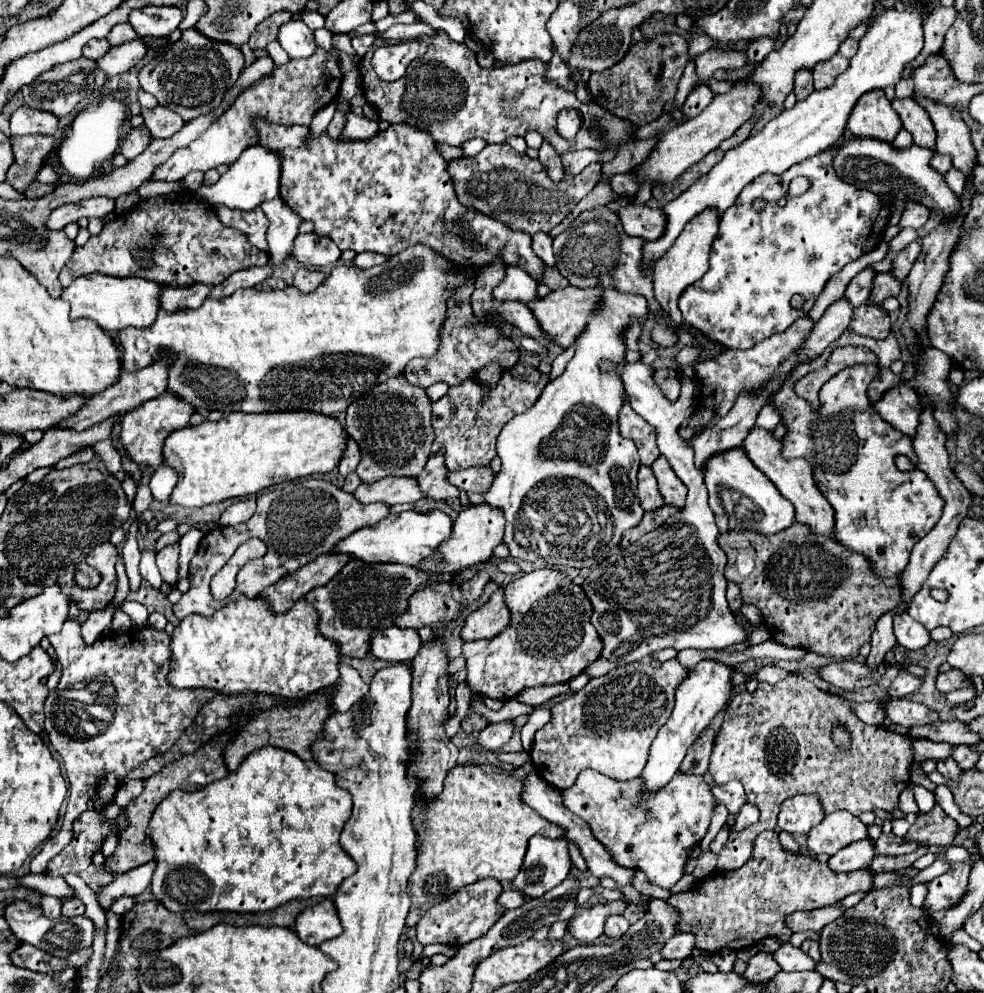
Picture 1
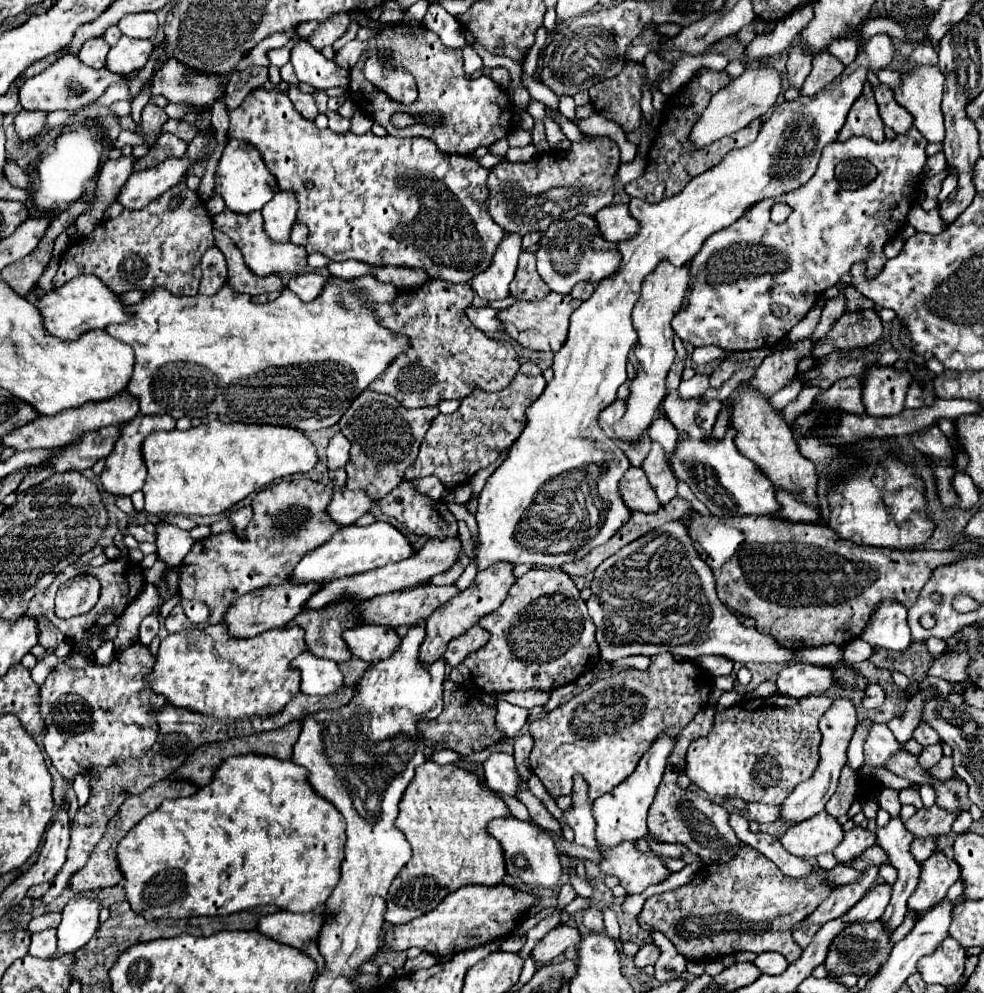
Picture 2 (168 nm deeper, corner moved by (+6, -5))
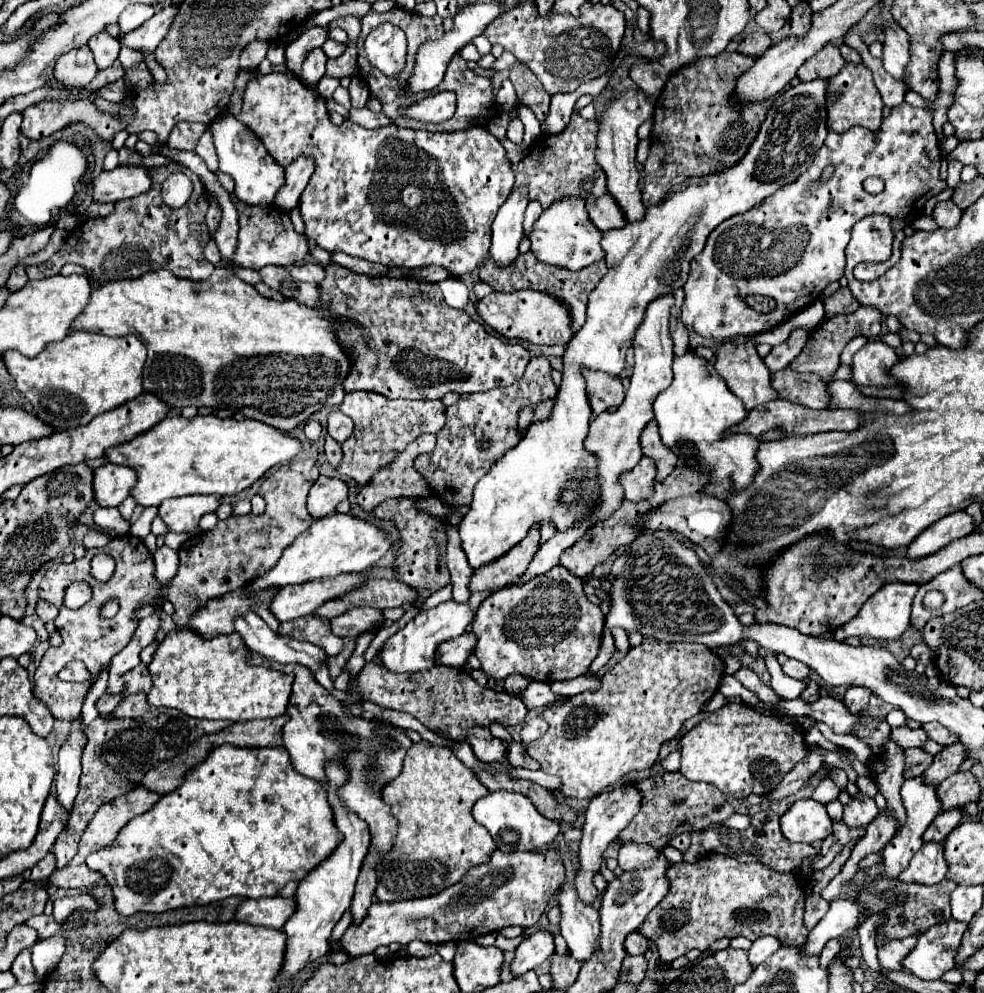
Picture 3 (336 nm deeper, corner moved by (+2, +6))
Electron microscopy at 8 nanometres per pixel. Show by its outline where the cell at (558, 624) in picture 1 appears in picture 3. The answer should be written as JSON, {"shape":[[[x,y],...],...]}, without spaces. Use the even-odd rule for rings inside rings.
{"shape":[[[558,566],[546,574],[540,574],[524,584],[510,584],[492,596],[488,596],[476,610],[472,632],[478,636],[474,656],[480,660],[482,670],[502,682],[510,674],[522,674],[538,682],[568,680],[584,674],[598,654],[604,630],[604,612],[592,604],[584,594],[582,578],[574,576],[566,568]]]}

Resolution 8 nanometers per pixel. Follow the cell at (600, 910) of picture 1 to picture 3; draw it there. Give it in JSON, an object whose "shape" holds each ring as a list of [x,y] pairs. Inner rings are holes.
{"shape":[[[536,930],[530,934],[514,952],[512,972],[514,976],[522,976],[524,972],[540,966],[544,960],[548,960],[554,954],[554,936],[550,930]]]}

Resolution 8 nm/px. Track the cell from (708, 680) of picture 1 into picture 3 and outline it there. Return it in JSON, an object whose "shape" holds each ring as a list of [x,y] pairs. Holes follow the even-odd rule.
{"shape":[[[636,780],[624,782],[624,784],[616,786],[616,788],[612,788],[610,792],[602,792],[602,794],[598,794],[598,796],[594,796],[590,800],[588,812],[586,812],[586,818],[584,818],[584,836],[582,836],[580,850],[578,850],[580,870],[576,874],[576,892],[578,892],[578,898],[584,904],[592,904],[598,898],[598,890],[592,884],[592,876],[594,876],[594,872],[600,870],[604,850],[634,820],[634,816],[640,812],[640,808],[642,808],[642,792],[636,786]]]}

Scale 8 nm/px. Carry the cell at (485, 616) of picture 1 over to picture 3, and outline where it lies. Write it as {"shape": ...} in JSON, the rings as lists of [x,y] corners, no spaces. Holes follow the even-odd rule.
{"shape":[[[464,632],[462,636],[456,636],[452,640],[446,640],[438,646],[436,660],[438,664],[446,664],[452,668],[462,668],[468,660],[468,656],[474,652],[474,646],[478,644],[478,638],[474,632]]]}

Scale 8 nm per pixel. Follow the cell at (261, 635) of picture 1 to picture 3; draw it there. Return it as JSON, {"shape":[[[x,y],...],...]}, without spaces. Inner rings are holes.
{"shape":[[[192,628],[172,630],[166,634],[164,642],[160,642],[152,662],[148,664],[148,670],[152,674],[152,690],[148,694],[148,700],[154,706],[168,706],[168,708],[186,712],[186,716],[210,718],[210,720],[224,718],[224,720],[242,722],[242,720],[282,716],[288,706],[294,674],[284,674],[284,672],[278,672],[278,670],[262,666],[262,664],[254,666],[254,664],[250,664],[250,654],[252,654],[252,650],[244,644],[244,640],[238,632],[204,640]]]}

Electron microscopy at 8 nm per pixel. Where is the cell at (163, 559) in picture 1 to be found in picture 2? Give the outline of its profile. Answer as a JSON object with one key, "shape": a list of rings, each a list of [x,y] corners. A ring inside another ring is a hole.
{"shape":[[[160,519],[156,523],[156,545],[158,545],[158,557],[172,567],[174,563],[182,563],[186,553],[192,549],[194,539],[188,531],[180,529],[174,523],[168,523],[166,519]]]}

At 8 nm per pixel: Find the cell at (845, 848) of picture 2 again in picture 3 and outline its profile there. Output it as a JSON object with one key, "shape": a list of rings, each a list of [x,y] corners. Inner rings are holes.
{"shape":[[[864,794],[852,796],[852,802],[844,806],[842,822],[850,828],[866,828],[874,820],[874,816],[878,816],[878,812],[880,810],[876,808],[872,798],[866,798]]]}

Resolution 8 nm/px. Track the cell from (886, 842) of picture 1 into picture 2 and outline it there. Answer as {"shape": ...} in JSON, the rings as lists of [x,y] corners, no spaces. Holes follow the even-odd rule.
{"shape":[[[914,839],[910,853],[914,855],[914,859],[918,863],[922,863],[936,851],[936,843],[938,843],[938,839]]]}

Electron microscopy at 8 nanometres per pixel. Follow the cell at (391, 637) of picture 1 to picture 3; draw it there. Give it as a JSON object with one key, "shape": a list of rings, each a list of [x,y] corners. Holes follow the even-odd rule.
{"shape":[[[352,608],[350,612],[332,618],[332,632],[340,638],[358,638],[362,632],[384,628],[386,618],[376,608]]]}

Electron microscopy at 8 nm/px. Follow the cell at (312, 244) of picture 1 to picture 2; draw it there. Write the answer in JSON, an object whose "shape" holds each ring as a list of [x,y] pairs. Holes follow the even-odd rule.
{"shape":[[[224,209],[220,215],[212,217],[214,221],[214,227],[222,233],[226,233],[234,243],[236,247],[242,251],[244,255],[244,263],[246,267],[258,275],[258,277],[268,277],[272,273],[304,273],[306,271],[306,249],[300,247],[300,245],[294,245],[290,241],[286,243],[274,243],[270,241],[270,237],[266,235],[264,231],[264,219],[262,219],[262,213],[260,211],[254,211],[254,213],[248,213],[248,215],[238,215],[230,209]]]}

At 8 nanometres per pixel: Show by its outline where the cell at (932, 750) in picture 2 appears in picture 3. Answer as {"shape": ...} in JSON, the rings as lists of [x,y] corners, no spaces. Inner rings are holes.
{"shape":[[[894,728],[892,730],[892,740],[898,742],[902,748],[922,748],[928,742],[928,736],[922,728],[918,728],[918,730]]]}

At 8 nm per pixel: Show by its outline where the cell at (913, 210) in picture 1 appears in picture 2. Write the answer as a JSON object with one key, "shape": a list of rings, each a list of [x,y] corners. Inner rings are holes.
{"shape":[[[914,205],[908,213],[908,225],[912,225],[916,231],[922,231],[922,233],[930,233],[930,235],[938,235],[946,229],[946,223],[942,221],[940,217],[940,211],[938,209],[932,209],[932,211],[924,211],[920,205]]]}

